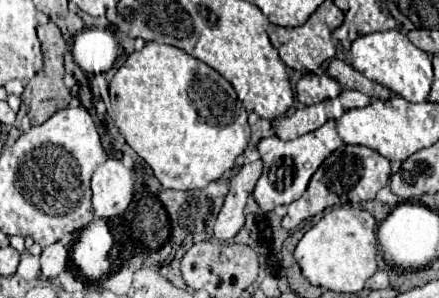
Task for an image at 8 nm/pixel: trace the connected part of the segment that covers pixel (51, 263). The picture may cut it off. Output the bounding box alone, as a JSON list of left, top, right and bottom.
[41,241,69,279]

